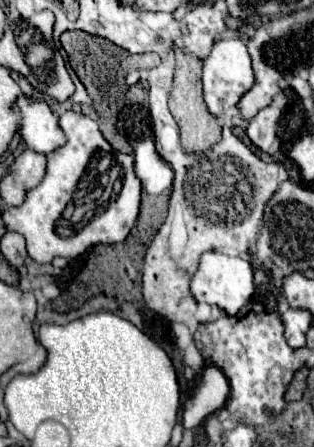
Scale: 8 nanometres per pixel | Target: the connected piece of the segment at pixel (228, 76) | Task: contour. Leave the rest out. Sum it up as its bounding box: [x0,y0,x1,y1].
[203,38,253,116]

